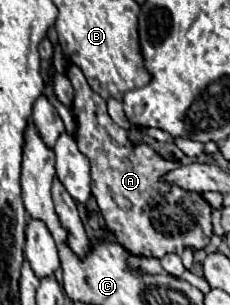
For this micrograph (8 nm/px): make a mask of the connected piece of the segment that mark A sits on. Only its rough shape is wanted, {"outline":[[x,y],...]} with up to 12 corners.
{"outline":[[77,65],[75,141],[117,241],[161,259],[203,249],[211,207],[161,175]]}

